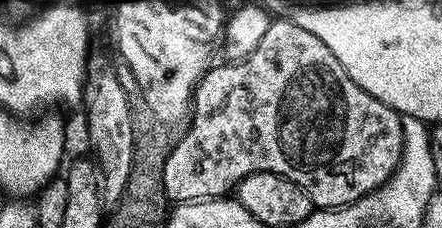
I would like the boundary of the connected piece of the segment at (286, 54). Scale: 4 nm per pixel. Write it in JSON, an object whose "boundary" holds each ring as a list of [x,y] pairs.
{"boundary":[[[277,18],[266,29],[262,41],[258,41],[258,49],[250,53],[245,59],[235,61],[224,61],[224,64],[213,65],[204,72],[202,81],[196,87],[194,106],[190,111],[191,123],[185,136],[179,145],[169,155],[165,165],[165,193],[173,204],[199,203],[202,199],[218,199],[235,192],[236,186],[246,177],[254,173],[278,173],[290,181],[298,184],[310,197],[313,208],[335,209],[345,207],[354,201],[358,201],[364,195],[380,188],[390,176],[396,171],[400,163],[400,154],[404,148],[404,125],[400,112],[387,107],[382,101],[370,97],[370,93],[363,91],[342,69],[338,57],[326,49],[326,45],[314,33],[310,33],[302,25],[291,23],[286,18]]]}

